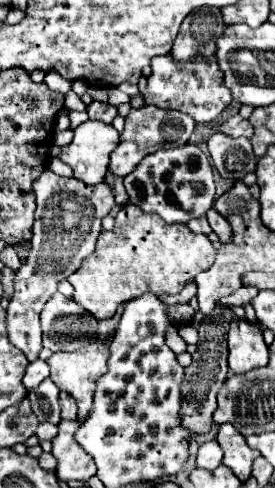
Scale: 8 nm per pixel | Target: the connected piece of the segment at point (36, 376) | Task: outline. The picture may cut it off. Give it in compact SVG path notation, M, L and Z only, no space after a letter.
M36 359L34 363L30 363L26 367L26 375L24 375L24 387L30 391L34 387L38 387L46 377L48 377L50 369L48 369L48 363L42 361L42 359Z

